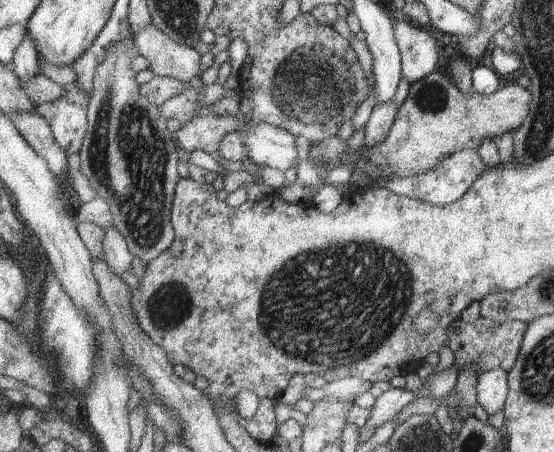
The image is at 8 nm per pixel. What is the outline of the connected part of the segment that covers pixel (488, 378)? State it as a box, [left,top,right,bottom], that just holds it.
[478,368,510,414]

